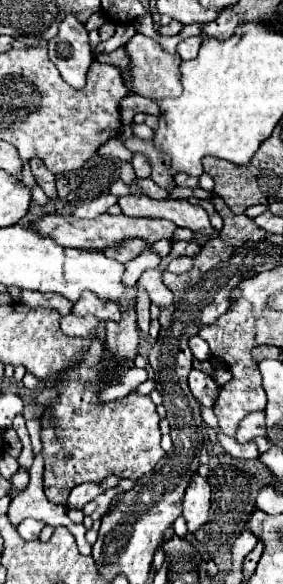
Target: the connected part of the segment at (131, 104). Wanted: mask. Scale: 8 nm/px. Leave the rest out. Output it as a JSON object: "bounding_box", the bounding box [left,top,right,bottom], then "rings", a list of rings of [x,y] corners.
{"bounding_box":[120,95,160,125],"rings":[[[130,95],[130,97],[126,97],[126,99],[122,101],[122,109],[120,109],[122,121],[124,121],[126,125],[130,125],[136,113],[148,113],[148,115],[156,115],[156,117],[158,117],[160,107],[158,107],[158,103],[152,101],[152,99],[144,99],[144,97],[140,97],[140,95]]]}

